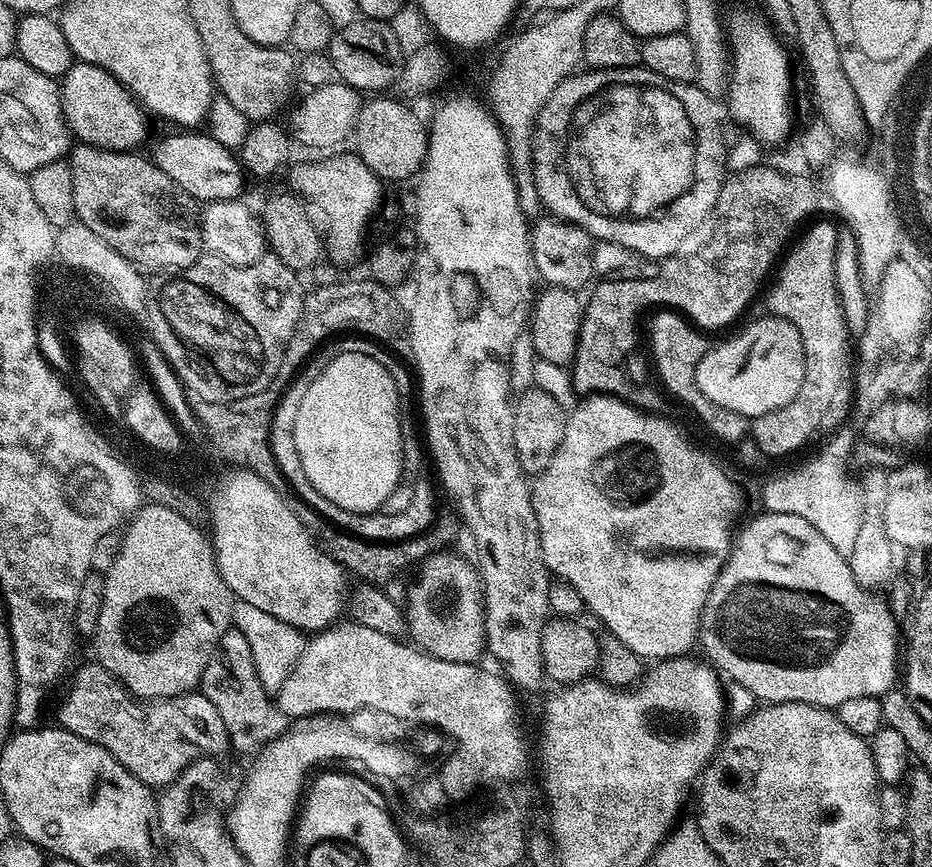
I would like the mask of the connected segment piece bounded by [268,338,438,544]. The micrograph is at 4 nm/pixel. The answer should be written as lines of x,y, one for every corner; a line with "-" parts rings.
336,338
331,342
325,343
305,363
302,371
289,384
284,395
280,397
279,404
276,405
270,416
270,431
268,434
268,445
272,448
274,454
274,462
278,466
278,470
284,475
284,480
288,483
289,489
294,493
295,499
300,500
306,506
310,506
319,516
326,517
331,524
335,524
344,532
349,532
352,536
357,536
363,540
375,540
378,544
392,544
396,540
409,540
412,536
417,536
426,531
431,526
432,521
438,511
437,505
432,505
432,484
426,477
420,476
416,480
416,475
420,472
420,448
422,452
422,444
415,440
411,434
405,435
404,438
404,470
400,474
398,486
394,486
394,491
387,496
386,502
382,502
379,512
355,512
354,510
342,510
342,506
330,502
330,498
322,498
322,494
318,494
318,490
314,490
314,486
310,486
310,478
306,478
306,474
302,470
302,458
298,458
298,446
294,446
294,418
298,418
298,406
302,406
302,398
306,398
306,390
308,383
324,369
325,364
329,364
334,357
341,356
347,352
368,352
370,346
369,341
364,338
355,338
356,340
344,340
348,338

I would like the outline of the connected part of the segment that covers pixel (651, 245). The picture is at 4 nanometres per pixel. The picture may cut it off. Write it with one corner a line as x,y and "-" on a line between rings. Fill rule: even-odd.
637,66
635,68
593,68
591,70
580,70
575,74
568,76
566,82
563,82
557,86
557,88
553,91
553,94
550,98
546,98
546,106
543,110
538,114
538,118
536,120
536,133
532,136
532,155
530,157
530,163
532,163
532,180
536,183
536,196
541,200
542,203
545,204
547,211
551,213
551,215
555,216
558,220
569,220
571,224
576,224
580,228
585,228
589,234
594,237
597,241
605,240
606,242
617,243
618,246
626,247
640,258
647,258
649,260
655,260
657,262
670,257
677,255
681,251
680,243
683,242
684,239
687,238
688,235
691,234
695,228
700,228
704,224
704,219
711,217
713,215
716,203
718,202
718,198
720,196
720,187
724,185
724,181
726,179
726,167
725,167
725,153
726,153
726,142
724,144
724,132
720,129
720,112
722,116
722,108
720,108
715,99
713,97
706,95
701,88
697,88
695,83
690,84
679,84
678,82
670,82
666,78
662,78
658,74
654,74
648,68
643,66
-
694,158
696,160
696,184
692,184
692,192
688,192
688,196
684,196
684,186
688,184
688,180
690,180
690,166
692,166
692,162
694,162

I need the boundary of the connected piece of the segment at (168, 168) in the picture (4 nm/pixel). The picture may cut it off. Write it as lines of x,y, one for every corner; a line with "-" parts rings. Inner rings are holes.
176,130
173,136
164,136
150,151
153,164
197,202
232,202
237,199
246,173
233,149
220,145
209,134
200,130

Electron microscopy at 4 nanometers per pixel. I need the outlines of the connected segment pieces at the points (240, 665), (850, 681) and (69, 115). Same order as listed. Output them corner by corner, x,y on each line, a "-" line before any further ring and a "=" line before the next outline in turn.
234,626
228,628
226,634
222,634
202,674
199,691
213,704
214,710
218,710
228,731
231,751
251,753
261,743
260,735
268,724
270,694
265,691
262,682
258,682
258,670
254,670
254,657
250,655
250,645
=
765,511
762,516
756,516
740,533
734,536
728,559
720,567
710,594
704,603
704,609
700,615
700,630
698,633
699,647
704,647
707,659
710,661
717,673
723,674
728,680
742,682
750,694
754,694
757,701
764,704
785,704
786,702
802,702
819,708
835,709
842,706
849,698
866,698
875,696
877,698
888,692
898,680
898,664
896,659
902,656
902,636
896,633
897,617
893,615
889,605
872,597
875,596
869,589
863,588
855,581
851,574
851,568
847,559
838,551
834,550
830,543
822,538
822,534
810,526
805,518
795,514
782,514
=
74,62
59,81
60,101
68,130
79,143
93,144
115,152
131,152
148,136
149,113
106,70
93,64

